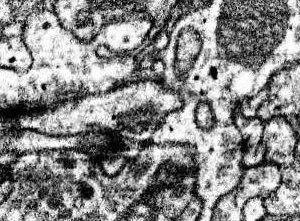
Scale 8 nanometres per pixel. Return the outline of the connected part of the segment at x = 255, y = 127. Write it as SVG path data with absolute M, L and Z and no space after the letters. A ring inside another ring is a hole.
M241 115L235 117L237 127L245 139L245 145L259 145L263 135L263 121L261 119L245 119Z

